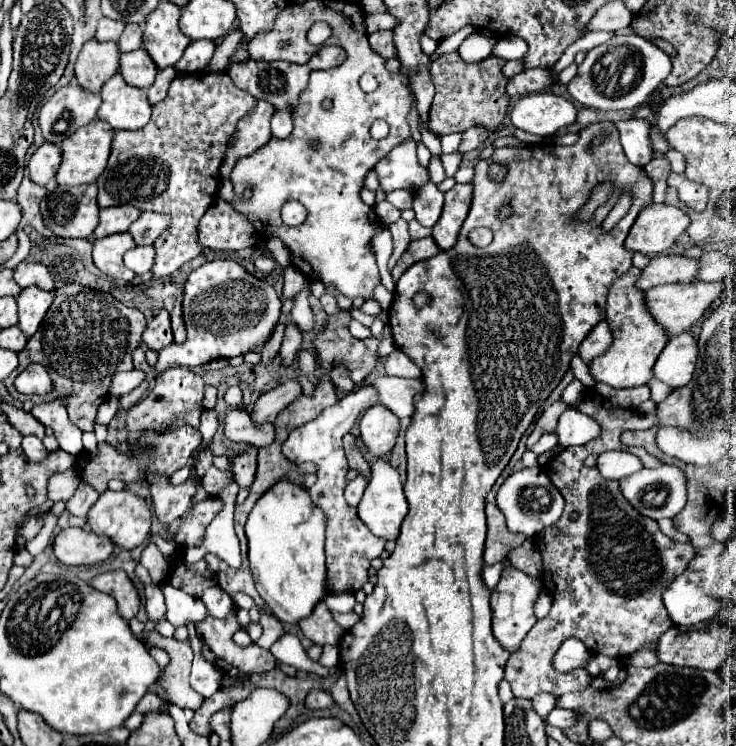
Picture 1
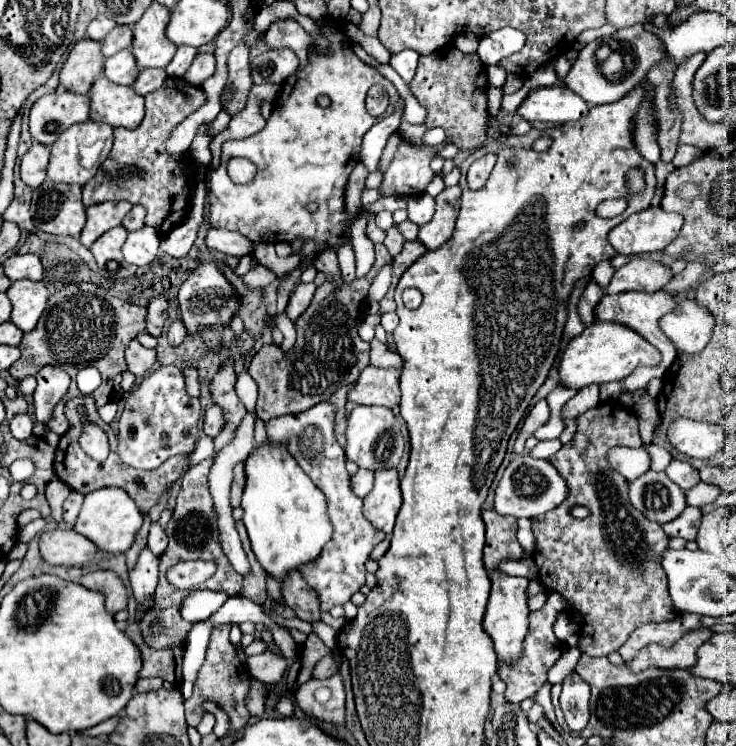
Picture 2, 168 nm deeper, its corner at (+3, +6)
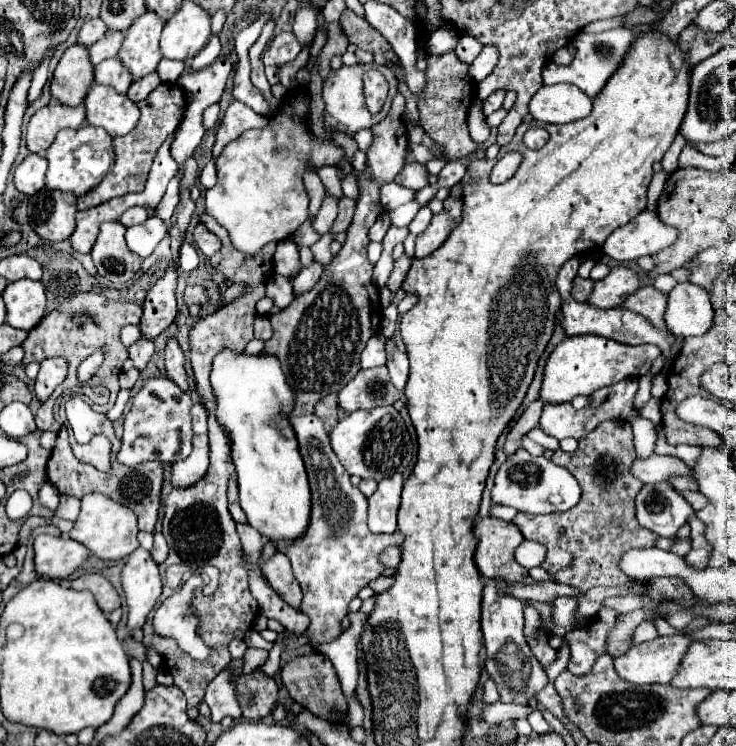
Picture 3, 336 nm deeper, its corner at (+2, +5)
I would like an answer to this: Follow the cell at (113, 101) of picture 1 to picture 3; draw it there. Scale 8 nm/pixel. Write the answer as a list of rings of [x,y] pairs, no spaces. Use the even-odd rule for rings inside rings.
[[[93,84],[83,104],[87,108],[87,124],[101,126],[111,136],[125,136],[139,122],[137,104],[105,84]]]

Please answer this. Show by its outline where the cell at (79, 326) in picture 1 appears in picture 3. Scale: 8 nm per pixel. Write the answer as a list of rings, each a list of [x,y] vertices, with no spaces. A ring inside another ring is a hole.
[[[81,294],[77,296],[79,298],[79,306],[75,304],[75,298],[73,300],[65,300],[61,306],[57,306],[53,312],[49,312],[33,330],[29,330],[29,336],[25,338],[25,342],[21,344],[23,350],[25,350],[25,358],[23,358],[23,366],[31,364],[31,362],[41,362],[45,358],[53,358],[53,356],[63,356],[67,362],[69,362],[69,375],[63,382],[63,384],[55,389],[53,394],[49,397],[49,400],[45,402],[45,406],[39,408],[37,416],[35,416],[35,422],[37,422],[37,428],[39,430],[51,430],[51,432],[59,432],[60,424],[55,422],[53,415],[53,408],[56,399],[61,396],[65,390],[75,388],[75,386],[82,385],[79,382],[76,371],[79,362],[83,358],[87,358],[89,354],[93,354],[95,350],[101,350],[105,352],[105,360],[99,368],[99,374],[94,376],[93,385],[98,386],[103,384],[105,388],[109,388],[111,392],[111,404],[115,402],[117,398],[117,392],[119,392],[119,382],[117,382],[117,376],[121,372],[121,366],[123,362],[127,360],[127,348],[121,344],[119,340],[119,330],[127,324],[139,324],[141,320],[141,314],[143,314],[143,308],[139,304],[121,304],[121,302],[113,302],[113,300],[107,300],[103,298],[101,294]]]

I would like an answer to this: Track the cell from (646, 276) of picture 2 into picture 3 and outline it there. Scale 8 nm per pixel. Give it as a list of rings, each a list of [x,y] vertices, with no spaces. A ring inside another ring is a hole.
[[[625,266],[611,268],[607,278],[595,282],[589,304],[597,306],[597,308],[619,306],[619,304],[625,302],[627,296],[635,294],[641,286],[643,284],[641,284],[637,272],[633,272],[631,268],[625,268]]]

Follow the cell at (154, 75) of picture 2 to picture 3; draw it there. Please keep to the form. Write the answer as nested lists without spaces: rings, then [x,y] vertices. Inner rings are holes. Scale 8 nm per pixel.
[[[157,72],[145,76],[145,78],[139,78],[139,80],[133,80],[131,88],[127,90],[127,96],[133,100],[133,102],[141,102],[147,94],[151,94],[157,86],[161,84],[161,78]]]

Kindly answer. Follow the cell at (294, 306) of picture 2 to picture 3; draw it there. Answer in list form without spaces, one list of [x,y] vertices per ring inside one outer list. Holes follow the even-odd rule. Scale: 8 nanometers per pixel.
[[[317,262],[311,264],[309,268],[301,268],[301,272],[291,280],[295,296],[301,296],[301,294],[309,292],[309,290],[319,282],[321,274],[323,274],[323,266],[317,264]]]

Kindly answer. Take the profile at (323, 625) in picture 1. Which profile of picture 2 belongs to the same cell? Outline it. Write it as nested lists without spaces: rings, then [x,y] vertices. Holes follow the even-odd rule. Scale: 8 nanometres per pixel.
[[[300,571],[288,573],[288,581],[282,583],[280,591],[282,591],[284,603],[294,609],[296,617],[300,617],[300,619],[304,619],[308,623],[320,619],[318,595],[306,585],[306,581],[300,575]]]

